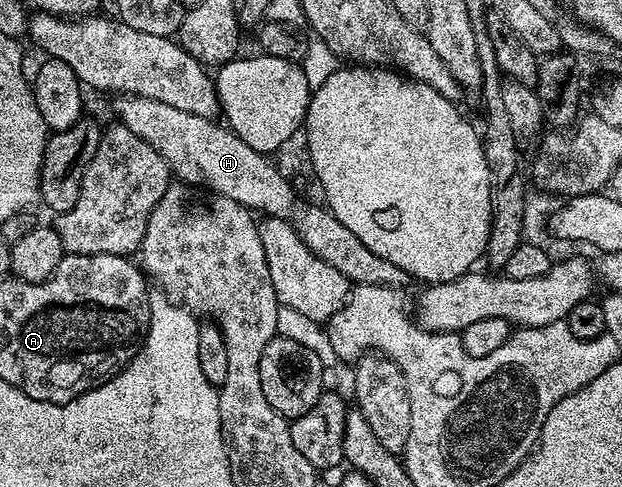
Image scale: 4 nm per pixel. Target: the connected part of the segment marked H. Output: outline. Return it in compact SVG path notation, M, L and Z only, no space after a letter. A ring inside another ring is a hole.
M121 95L114 101L117 101L113 105L117 112L116 120L139 135L143 143L155 147L176 178L178 176L187 183L203 181L218 197L231 199L252 212L263 211L264 216L290 222L308 249L335 267L352 284L400 289L410 284L411 278L401 267L380 258L359 243L359 239L339 223L328 208L299 198L283 171L264 154L249 147L231 128L224 124L216 125L218 122L212 117L191 115L155 99Z

